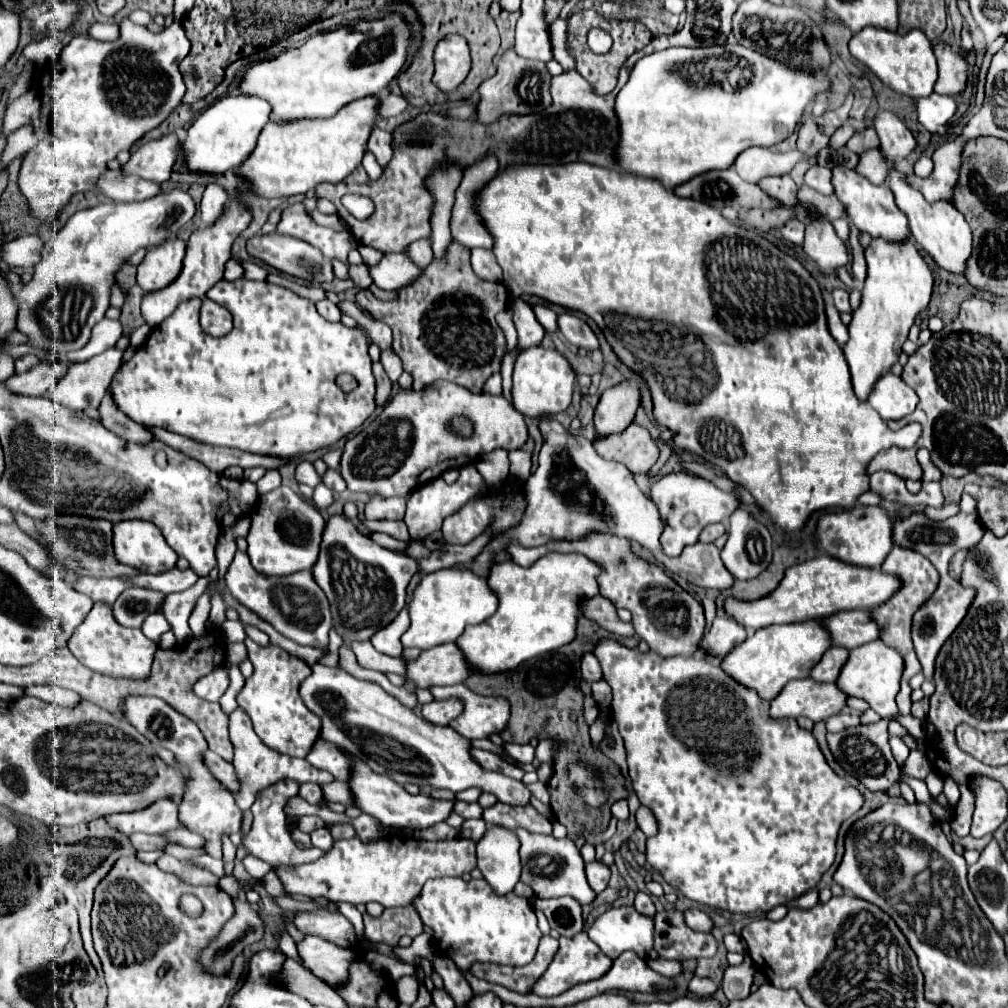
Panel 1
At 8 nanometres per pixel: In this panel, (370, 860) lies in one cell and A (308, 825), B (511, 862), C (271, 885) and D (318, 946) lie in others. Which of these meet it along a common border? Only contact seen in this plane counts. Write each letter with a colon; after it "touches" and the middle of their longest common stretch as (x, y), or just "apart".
A: apart
B: touches (476, 853)
C: touches (283, 885)
D: apart

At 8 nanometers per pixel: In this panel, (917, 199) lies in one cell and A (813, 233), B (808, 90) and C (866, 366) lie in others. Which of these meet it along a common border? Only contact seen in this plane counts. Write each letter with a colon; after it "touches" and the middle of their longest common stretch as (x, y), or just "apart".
A: apart
B: apart
C: touches (916, 245)

